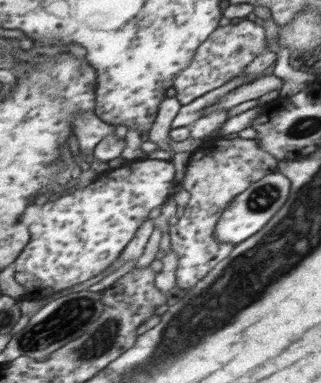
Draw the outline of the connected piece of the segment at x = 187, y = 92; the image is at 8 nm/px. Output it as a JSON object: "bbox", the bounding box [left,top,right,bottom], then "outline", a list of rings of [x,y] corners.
{"bbox":[173,20,267,105],"outline":[[[243,20],[237,24],[217,27],[195,52],[191,64],[177,74],[173,80],[173,87],[176,89],[174,96],[182,105],[190,103],[193,99],[203,96],[214,88],[223,86],[232,78],[243,72],[247,64],[251,64],[257,56],[267,51],[265,29],[257,25],[256,21]]]}

